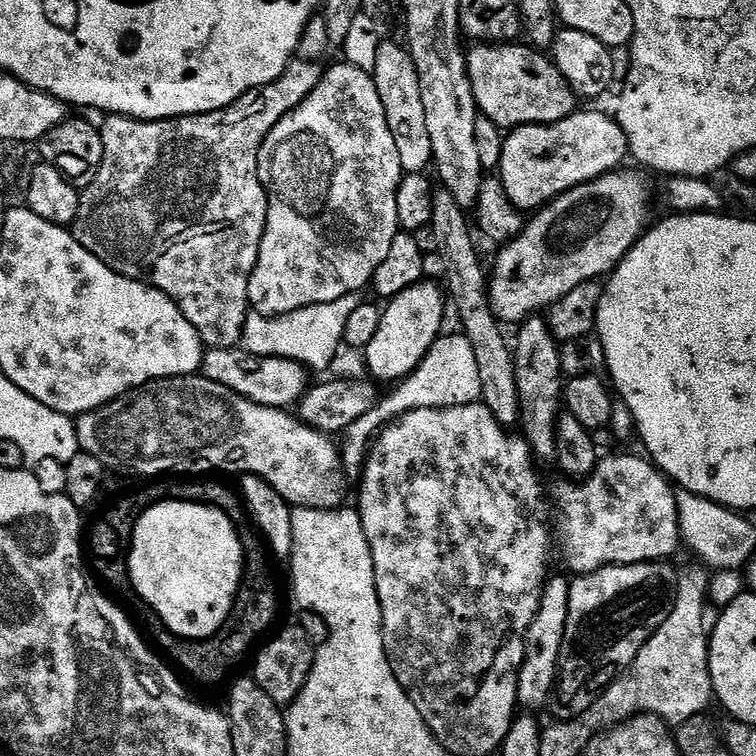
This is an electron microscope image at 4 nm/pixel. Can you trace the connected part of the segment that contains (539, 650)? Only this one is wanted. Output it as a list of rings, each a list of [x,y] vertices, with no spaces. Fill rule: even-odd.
[[[567,575],[556,576],[545,583],[544,592],[540,595],[540,608],[532,620],[532,625],[528,628],[526,643],[524,646],[524,663],[518,669],[516,678],[516,698],[521,705],[525,704],[525,709],[540,708],[548,700],[548,695],[552,692],[552,687],[556,684],[556,667],[560,664],[560,651],[564,648],[564,631],[568,628],[570,615],[568,612],[568,603],[570,602],[570,580]]]

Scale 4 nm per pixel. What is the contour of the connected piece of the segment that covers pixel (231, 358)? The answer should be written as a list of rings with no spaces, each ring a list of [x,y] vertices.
[[[239,347],[208,348],[204,353],[202,375],[218,386],[226,386],[234,394],[244,400],[266,406],[288,410],[299,401],[309,387],[306,370],[303,365],[292,360],[282,360],[273,356],[250,356]]]

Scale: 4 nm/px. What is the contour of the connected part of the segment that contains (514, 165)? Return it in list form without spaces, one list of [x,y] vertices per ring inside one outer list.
[[[577,110],[565,120],[553,124],[523,124],[520,128],[511,129],[503,137],[498,179],[505,194],[508,195],[508,200],[515,208],[535,210],[574,186],[605,176],[607,172],[617,171],[623,165],[620,163],[623,162],[624,156],[626,160],[629,155],[627,143],[617,140],[612,140],[608,120],[600,112]]]

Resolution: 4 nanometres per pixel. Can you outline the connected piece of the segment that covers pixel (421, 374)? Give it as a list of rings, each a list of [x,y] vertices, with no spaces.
[[[458,334],[458,336],[441,335],[430,346],[430,350],[422,358],[418,367],[404,380],[399,381],[392,390],[393,392],[385,400],[383,397],[369,412],[362,414],[362,418],[358,418],[358,422],[351,424],[343,437],[345,440],[344,448],[342,444],[340,450],[341,463],[345,477],[349,481],[359,481],[363,475],[367,451],[381,428],[419,408],[454,408],[474,404],[481,399],[483,383],[480,380],[474,346],[464,334]]]

